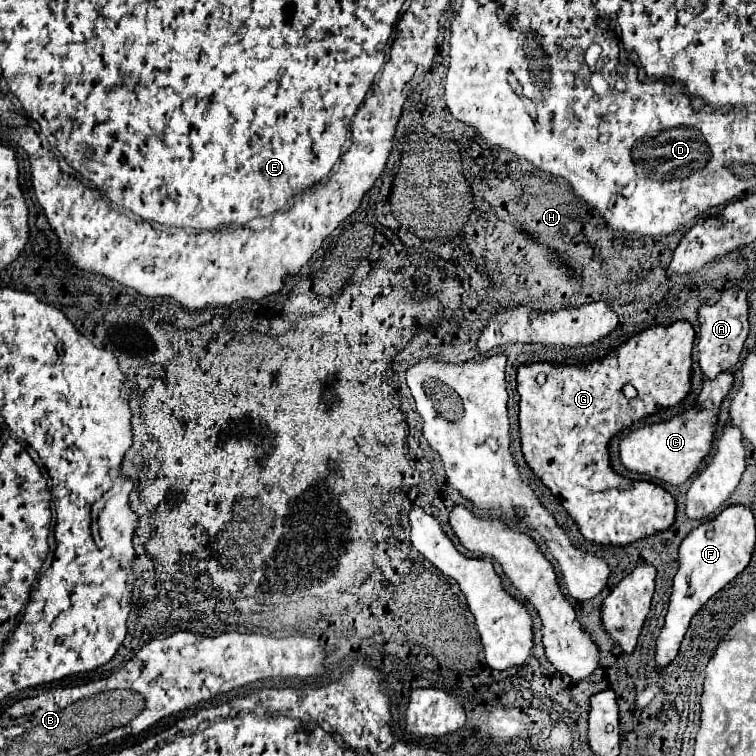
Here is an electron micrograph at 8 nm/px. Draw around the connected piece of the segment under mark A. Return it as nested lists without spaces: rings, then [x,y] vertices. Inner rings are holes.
[[[738,287],[726,289],[722,298],[712,306],[702,306],[698,312],[700,338],[698,338],[698,362],[706,378],[714,378],[720,372],[734,372],[736,362],[744,350],[744,340],[748,338],[748,304],[746,292]]]

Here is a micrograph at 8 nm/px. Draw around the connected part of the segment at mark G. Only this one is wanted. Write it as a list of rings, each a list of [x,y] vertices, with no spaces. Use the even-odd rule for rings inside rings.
[[[688,322],[648,328],[632,336],[618,350],[588,366],[552,366],[528,364],[518,370],[520,394],[520,438],[522,452],[530,470],[554,494],[566,500],[564,508],[578,526],[578,532],[594,544],[626,546],[636,540],[666,532],[676,520],[676,500],[662,486],[644,480],[628,480],[610,466],[610,440],[630,428],[634,422],[678,406],[692,388],[692,344],[694,330]],[[632,384],[638,390],[634,400],[622,394],[622,386]]]

